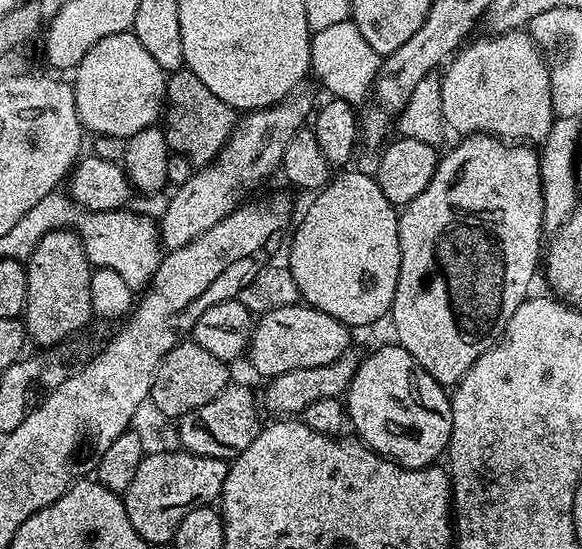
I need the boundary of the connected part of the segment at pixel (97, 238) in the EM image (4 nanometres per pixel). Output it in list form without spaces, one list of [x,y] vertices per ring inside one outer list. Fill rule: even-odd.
[[[56,190],[51,192],[33,210],[27,212],[21,225],[23,232],[24,249],[35,247],[45,234],[58,228],[70,228],[79,233],[83,239],[83,248],[87,251],[87,261],[95,268],[108,268],[117,270],[125,282],[133,290],[146,289],[150,284],[153,274],[157,270],[161,259],[161,241],[156,221],[146,220],[143,216],[134,216],[131,210],[117,212],[88,212],[84,210],[70,195]]]

